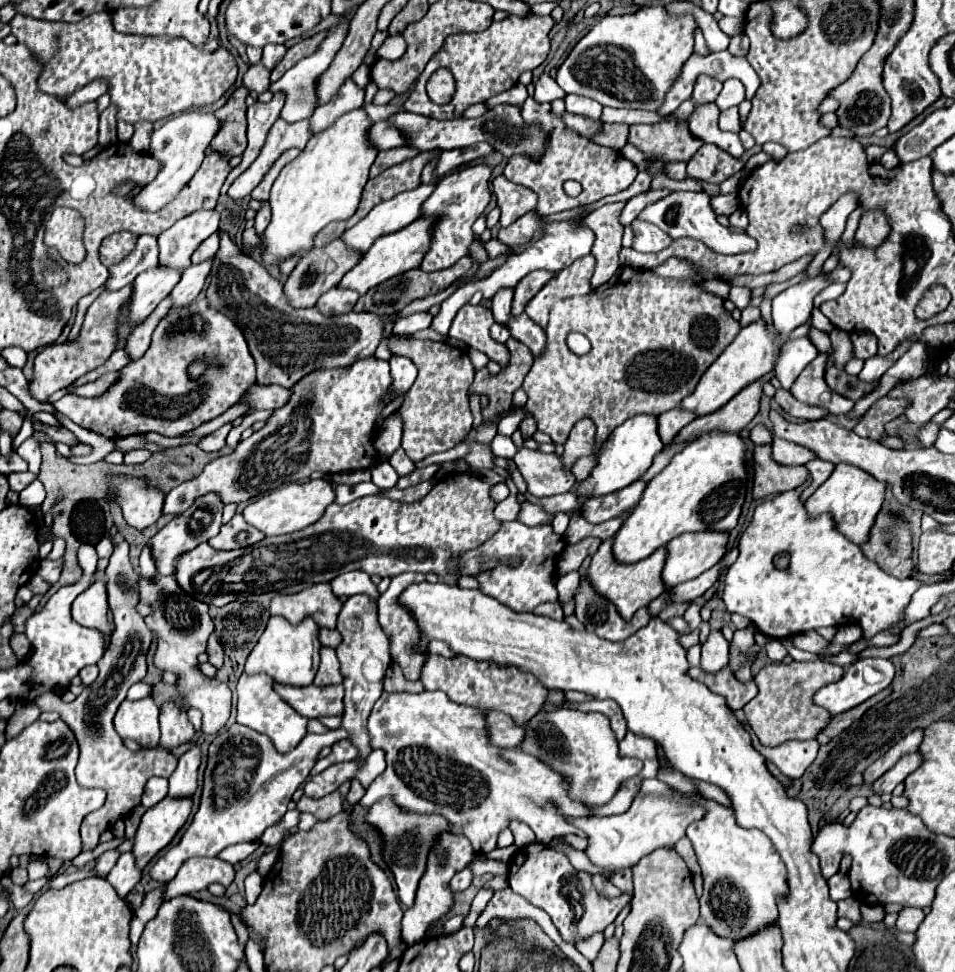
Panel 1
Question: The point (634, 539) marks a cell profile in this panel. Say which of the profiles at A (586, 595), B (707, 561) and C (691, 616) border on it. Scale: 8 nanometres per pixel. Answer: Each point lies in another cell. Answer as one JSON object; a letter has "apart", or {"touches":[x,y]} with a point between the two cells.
{"A":"apart","B":{"touches":[694,532]},"C":"apart"}

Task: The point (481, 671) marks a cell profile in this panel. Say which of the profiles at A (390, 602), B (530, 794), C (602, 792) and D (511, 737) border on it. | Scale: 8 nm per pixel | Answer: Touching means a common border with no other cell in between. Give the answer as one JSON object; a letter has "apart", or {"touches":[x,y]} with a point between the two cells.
{"A":{"touches":[421,667]},"B":{"touches":[452,699]},"C":{"touches":[540,710]},"D":{"touches":[505,714]}}

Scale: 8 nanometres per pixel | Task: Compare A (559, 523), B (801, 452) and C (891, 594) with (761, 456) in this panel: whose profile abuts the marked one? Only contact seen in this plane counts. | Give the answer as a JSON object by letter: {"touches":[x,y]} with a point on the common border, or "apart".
{"A":"apart","B":{"touches":[781,463]},"C":{"touches":[785,491]}}

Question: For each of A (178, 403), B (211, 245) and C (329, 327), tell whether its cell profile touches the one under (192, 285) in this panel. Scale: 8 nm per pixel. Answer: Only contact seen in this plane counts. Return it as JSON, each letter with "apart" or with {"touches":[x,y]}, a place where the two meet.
{"A":{"touches":[184,306]},"B":{"touches":[201,261]},"C":{"touches":[210,268]}}

